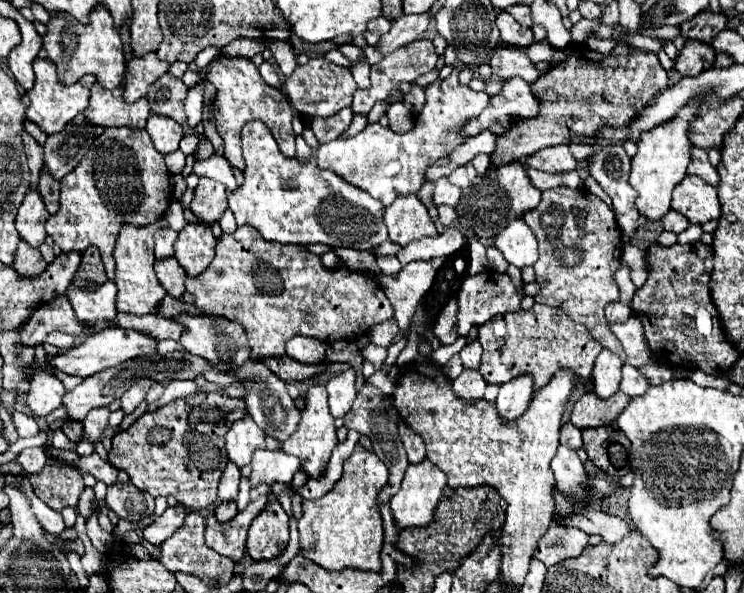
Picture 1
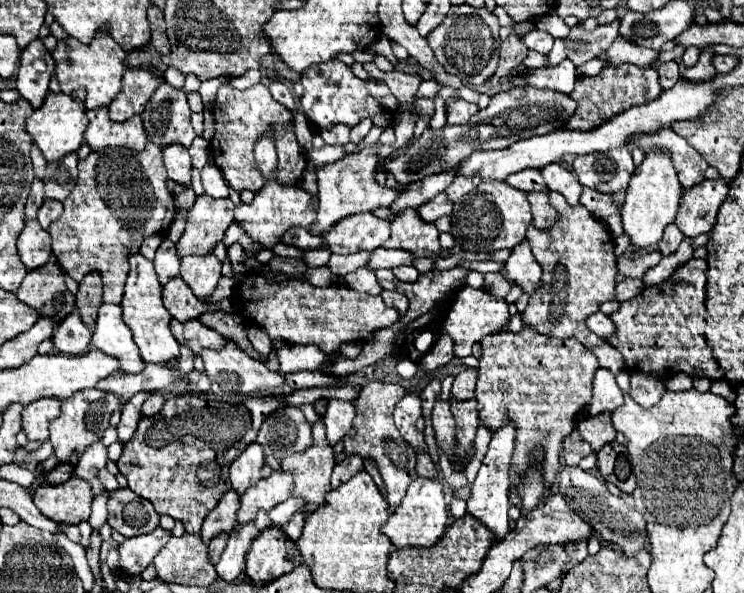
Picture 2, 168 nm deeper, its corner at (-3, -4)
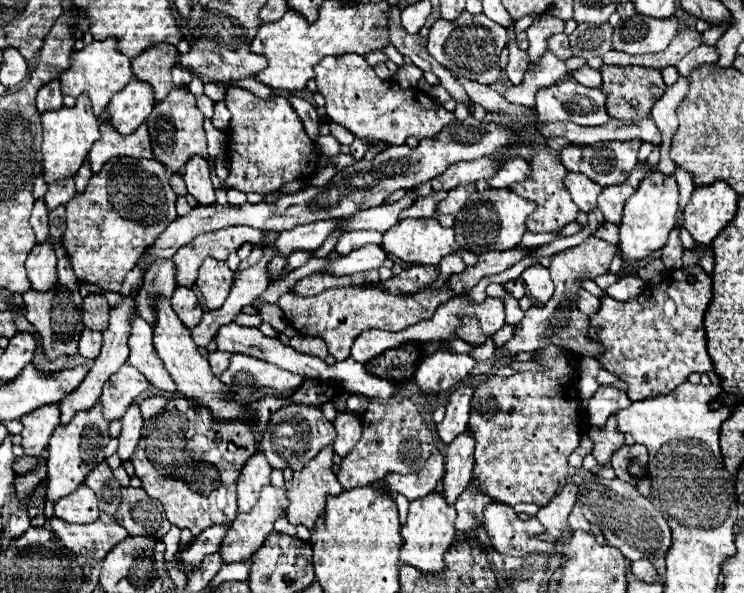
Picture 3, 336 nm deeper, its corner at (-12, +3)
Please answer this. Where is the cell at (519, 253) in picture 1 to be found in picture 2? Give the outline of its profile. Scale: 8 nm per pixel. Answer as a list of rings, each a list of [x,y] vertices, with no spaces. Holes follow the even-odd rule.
[[[527,240],[513,248],[513,254],[509,256],[509,260],[505,264],[505,272],[507,272],[507,278],[513,284],[521,286],[527,296],[531,296],[539,288],[541,266],[535,262],[535,256],[531,254]]]

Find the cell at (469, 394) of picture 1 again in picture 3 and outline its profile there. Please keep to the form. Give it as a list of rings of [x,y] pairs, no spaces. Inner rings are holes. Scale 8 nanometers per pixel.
[[[462,431],[448,447],[446,447],[446,473],[444,473],[444,497],[448,503],[454,503],[464,487],[472,479],[472,451],[476,441],[472,439],[472,431]]]

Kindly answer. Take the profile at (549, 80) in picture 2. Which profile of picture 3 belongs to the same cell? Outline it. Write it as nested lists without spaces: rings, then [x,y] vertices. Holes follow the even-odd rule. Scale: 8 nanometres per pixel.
[[[582,67],[582,69],[576,69],[570,73],[578,83],[582,83],[584,87],[600,87],[602,79],[600,79],[600,71],[598,69],[592,69],[592,67]]]

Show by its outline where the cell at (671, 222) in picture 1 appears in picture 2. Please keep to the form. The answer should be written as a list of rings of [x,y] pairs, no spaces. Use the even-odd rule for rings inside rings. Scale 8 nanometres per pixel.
[[[675,224],[667,226],[667,228],[665,228],[665,234],[663,234],[661,242],[659,242],[659,252],[661,252],[663,256],[675,254],[677,248],[679,248],[679,244],[681,244],[681,240],[683,240],[683,232],[681,232]]]

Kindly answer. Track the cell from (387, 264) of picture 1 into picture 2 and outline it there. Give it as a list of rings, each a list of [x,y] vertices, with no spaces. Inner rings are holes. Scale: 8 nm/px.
[[[397,266],[397,268],[393,268],[393,274],[401,282],[415,282],[419,278],[419,272],[413,266]]]

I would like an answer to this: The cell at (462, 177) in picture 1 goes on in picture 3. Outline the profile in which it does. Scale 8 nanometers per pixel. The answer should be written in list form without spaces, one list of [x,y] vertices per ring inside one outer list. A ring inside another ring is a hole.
[[[470,183],[470,185],[460,185],[460,187],[448,191],[446,201],[440,201],[440,205],[438,205],[438,213],[456,213],[456,211],[460,211],[474,189],[476,189],[476,185]]]

